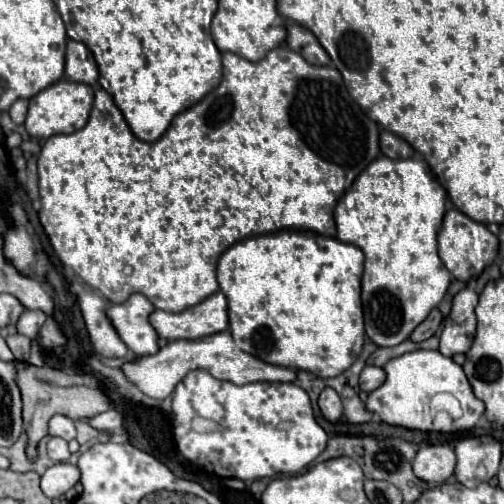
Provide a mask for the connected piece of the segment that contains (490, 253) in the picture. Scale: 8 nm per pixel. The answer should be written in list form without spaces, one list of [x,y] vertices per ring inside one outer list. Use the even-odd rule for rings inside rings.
[[[449,210],[443,218],[443,226],[439,230],[439,258],[447,266],[447,270],[461,282],[469,282],[477,278],[489,264],[495,262],[495,256],[499,252],[499,240],[495,234],[487,230],[487,226],[471,220],[459,210]]]

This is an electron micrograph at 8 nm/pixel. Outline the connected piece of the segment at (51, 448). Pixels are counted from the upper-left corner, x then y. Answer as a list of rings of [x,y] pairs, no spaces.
[[[57,436],[49,438],[49,442],[47,442],[47,454],[49,454],[49,458],[53,462],[65,462],[71,456],[71,452],[67,450],[67,442],[63,438],[57,438]]]

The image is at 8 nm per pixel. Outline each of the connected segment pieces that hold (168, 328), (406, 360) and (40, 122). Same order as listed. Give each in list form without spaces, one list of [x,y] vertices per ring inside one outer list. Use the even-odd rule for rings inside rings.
[[[215,292],[205,302],[183,312],[153,310],[149,322],[165,340],[191,340],[207,334],[217,334],[229,328],[227,298],[223,296],[223,292]]]
[[[439,350],[407,352],[403,356],[389,360],[383,366],[383,370],[387,378],[377,390],[369,392],[365,400],[365,408],[367,412],[377,414],[381,422],[389,426],[421,430],[421,432],[459,432],[459,430],[471,430],[485,410],[483,402],[475,398],[467,382],[467,376],[463,374],[463,368],[455,364],[451,358],[439,354]],[[437,392],[451,392],[463,406],[463,418],[451,422],[435,422],[435,418],[429,414],[429,402]]]
[[[59,80],[29,100],[29,114],[25,120],[25,128],[35,138],[49,138],[53,134],[71,134],[85,126],[91,104],[93,104],[93,88],[91,86]]]

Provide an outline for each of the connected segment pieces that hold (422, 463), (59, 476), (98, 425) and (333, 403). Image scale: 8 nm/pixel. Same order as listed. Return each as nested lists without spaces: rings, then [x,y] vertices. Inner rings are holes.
[[[423,443],[413,460],[415,476],[437,484],[443,484],[453,474],[455,466],[456,455],[451,444]]]
[[[53,464],[41,476],[41,490],[47,498],[63,496],[71,486],[79,482],[79,468],[71,464]]]
[[[105,410],[105,412],[101,412],[101,414],[97,414],[97,416],[93,416],[93,418],[89,418],[87,420],[89,422],[89,426],[93,426],[95,430],[107,430],[107,432],[113,432],[113,430],[117,430],[117,428],[123,428],[123,418],[121,418],[121,414],[117,412],[117,410]]]
[[[325,388],[319,396],[319,410],[321,414],[329,420],[329,422],[337,422],[343,414],[343,406],[341,406],[341,398],[337,396],[337,392],[333,388]]]

